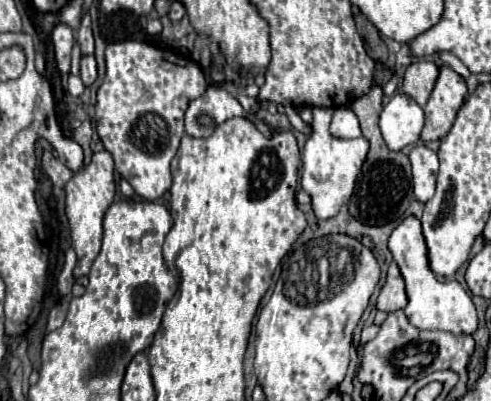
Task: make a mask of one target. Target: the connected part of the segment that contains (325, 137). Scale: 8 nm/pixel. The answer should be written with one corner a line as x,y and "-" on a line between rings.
312,108
312,136
308,138
302,150
302,178
300,186
312,198
312,210
316,218
328,220
340,212
340,208
348,202
354,192
356,178
362,170
362,164
368,154
368,140
354,138
354,140
338,140
328,132
328,122
332,118
332,108

